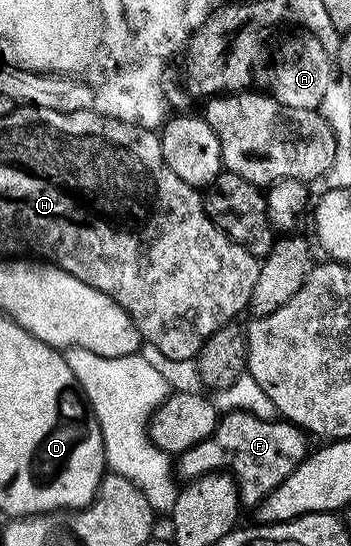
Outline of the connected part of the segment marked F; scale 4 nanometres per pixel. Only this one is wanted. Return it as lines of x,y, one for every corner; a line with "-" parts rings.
227,411
206,439
176,456
175,471
188,481
224,469
236,484
238,500
253,509
305,460
305,439
306,432
280,417
261,419
249,411

